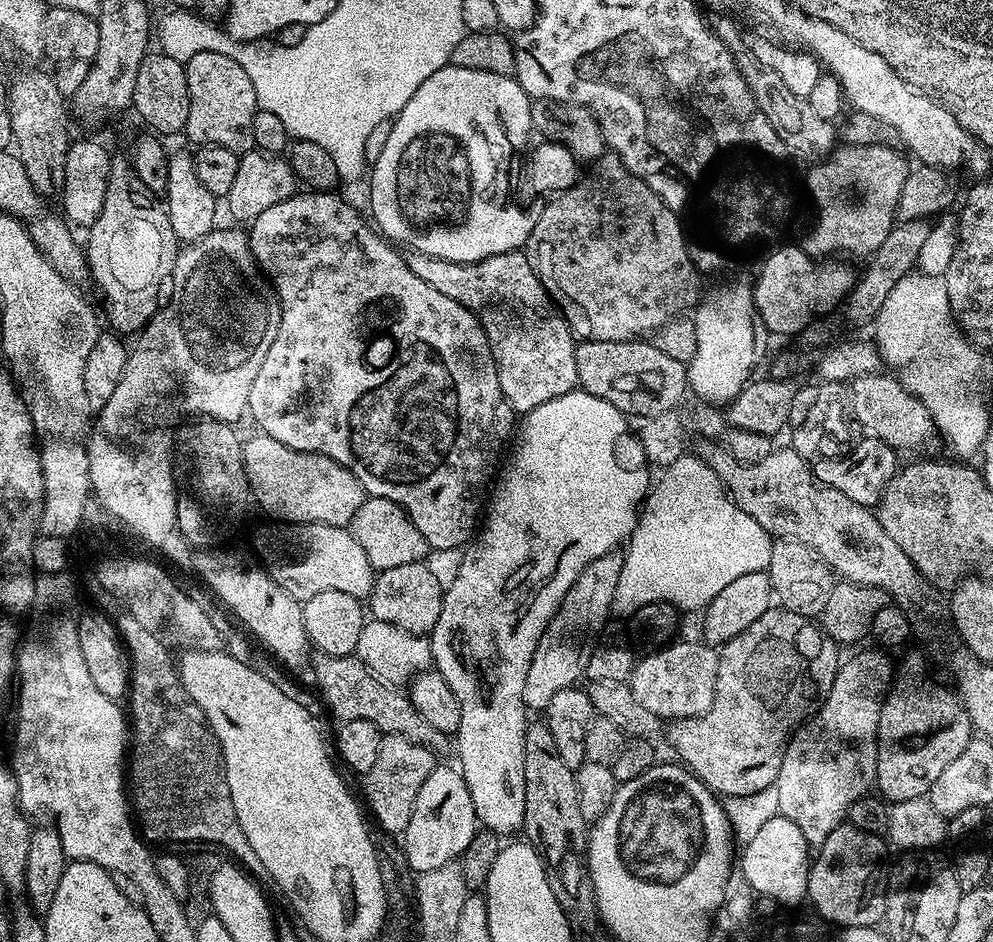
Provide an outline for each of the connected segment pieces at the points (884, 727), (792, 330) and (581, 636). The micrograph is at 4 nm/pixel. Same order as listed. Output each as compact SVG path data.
M906 657L904 672L905 676L901 680L899 677L884 697L876 735L875 787L879 795L892 804L927 797L930 786L938 782L942 770L946 770L974 739L964 703L947 683L935 684L924 677L922 657Z
M788 244L777 252L768 256L768 261L760 270L760 278L754 282L754 295L756 297L756 309L762 322L767 326L769 333L780 336L792 336L804 331L805 328L813 327L815 316L824 316L831 308L839 309L843 305L847 295L856 283L857 273L852 273L848 264L836 264L840 262L821 262L804 251L803 247Z
M616 554L598 558L588 564L586 570L582 570L582 574L578 576L578 582L574 582L566 598L562 598L554 618L546 626L534 650L530 670L526 670L524 703L529 709L547 709L550 698L554 698L558 690L579 685L580 679L582 681L585 679L590 654L596 649L596 641L605 631L604 623L612 612L614 590L618 586L618 574L623 565L623 559Z

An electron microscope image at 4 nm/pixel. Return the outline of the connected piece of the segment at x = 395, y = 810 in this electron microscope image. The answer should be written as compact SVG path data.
M384 736L383 739L381 739L380 745L378 746L378 758L374 761L374 767L372 767L369 772L363 773L362 784L363 784L363 780L364 780L364 796L365 796L366 799L368 799L368 808L369 808L369 809L367 808L367 811L370 813L370 816L371 816L370 811L372 811L372 816L373 816L374 819L377 820L378 823L380 823L380 828L381 828L382 831L384 831L384 832L396 832L396 834L404 833L404 831L406 830L406 826L410 826L410 814L414 814L414 802L418 798L418 790L422 790L422 782L426 782L426 778L430 778L430 774L437 767L438 767L437 753L431 752L429 750L429 748L427 748L426 746L418 746L418 742L410 742L410 738L402 738L401 736Z

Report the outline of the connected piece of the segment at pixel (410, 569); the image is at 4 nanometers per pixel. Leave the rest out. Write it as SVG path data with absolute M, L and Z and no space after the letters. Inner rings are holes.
M410 562L410 566L394 566L385 572L376 572L366 604L372 620L381 620L412 635L427 637L438 622L438 614L442 614L444 589L438 578L430 574L427 563Z

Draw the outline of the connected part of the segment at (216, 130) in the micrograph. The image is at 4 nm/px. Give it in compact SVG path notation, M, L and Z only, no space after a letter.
M199 52L194 58L183 61L186 74L186 90L190 94L190 114L186 114L186 126L183 135L193 140L193 145L213 144L237 154L251 152L254 148L254 114L257 112L256 95L250 77L234 58L226 58L226 54Z

